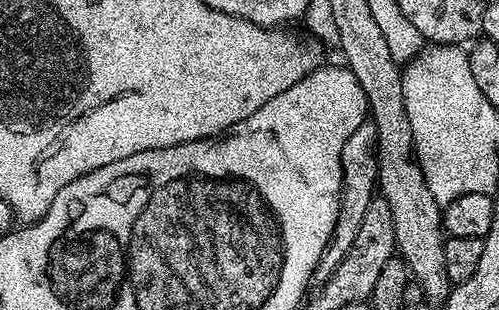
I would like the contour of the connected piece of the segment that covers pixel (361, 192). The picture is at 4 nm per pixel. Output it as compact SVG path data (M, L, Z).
M366 120L348 135L348 139L342 148L342 198L336 215L336 223L332 227L332 235L320 255L320 263L314 268L313 284L323 285L340 267L344 255L348 255L348 247L356 239L360 231L360 222L364 220L364 214L368 211L368 203L372 203L378 187L378 140L376 139L376 127L373 121Z

